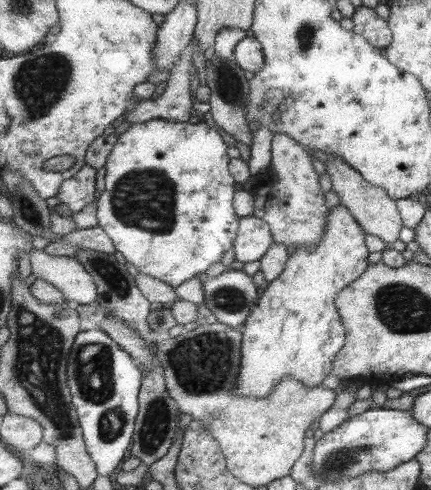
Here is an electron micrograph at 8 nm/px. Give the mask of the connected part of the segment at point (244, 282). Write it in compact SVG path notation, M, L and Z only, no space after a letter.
M227 269L216 277L199 276L205 289L205 306L217 320L233 328L242 326L258 306L259 288L242 270Z

